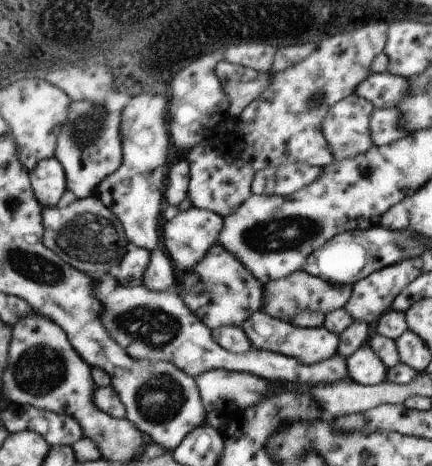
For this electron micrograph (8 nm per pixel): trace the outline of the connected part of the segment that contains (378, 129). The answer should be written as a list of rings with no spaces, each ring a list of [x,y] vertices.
[[[382,107],[382,109],[372,111],[372,121],[370,121],[368,129],[372,131],[372,141],[374,141],[376,147],[392,145],[394,141],[400,141],[408,135],[400,127],[398,119],[400,119],[398,107],[388,107],[388,109]]]

